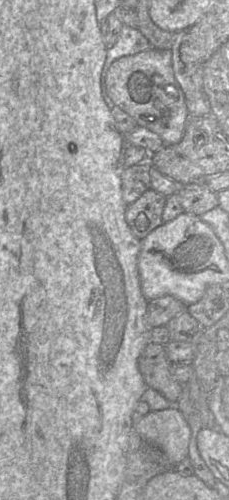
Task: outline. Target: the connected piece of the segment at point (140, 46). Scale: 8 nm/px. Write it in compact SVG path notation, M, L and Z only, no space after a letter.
M123 24L120 35L112 47L108 47L106 60L101 72L101 91L107 106L112 110L114 102L109 97L106 88L106 76L110 65L123 56L134 55L153 48L137 27Z

